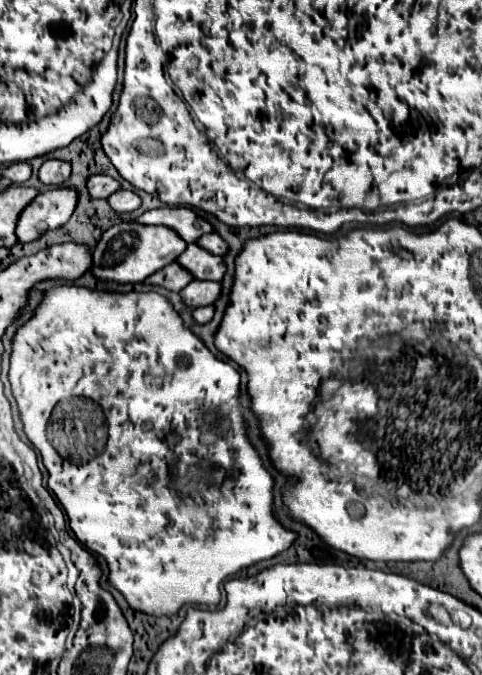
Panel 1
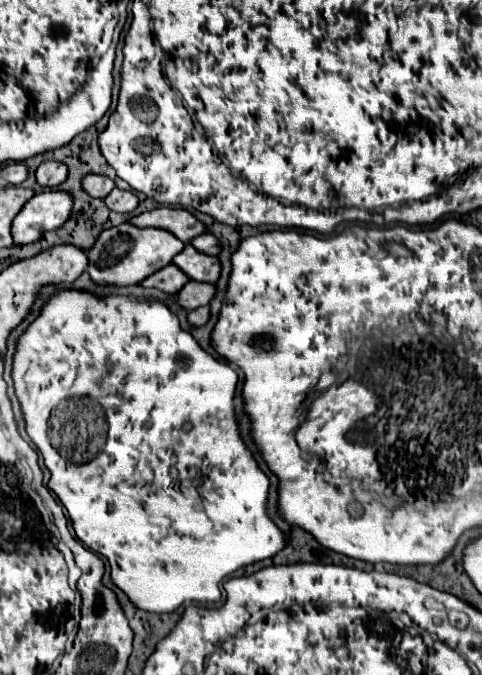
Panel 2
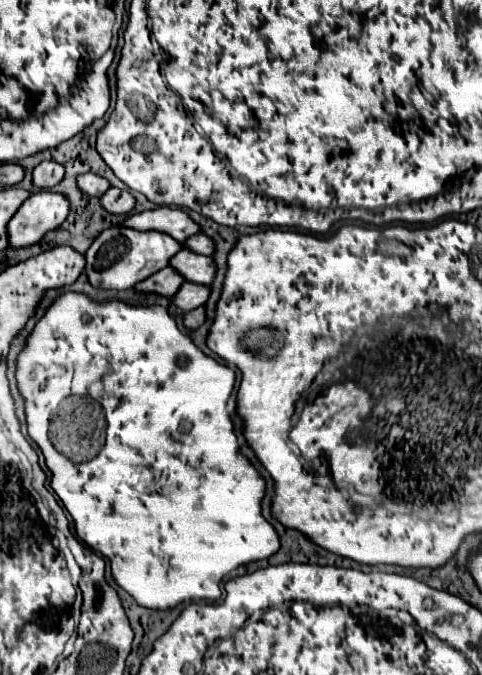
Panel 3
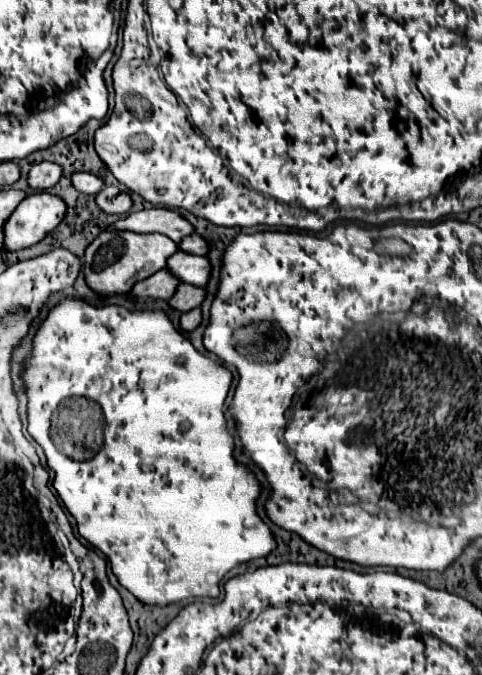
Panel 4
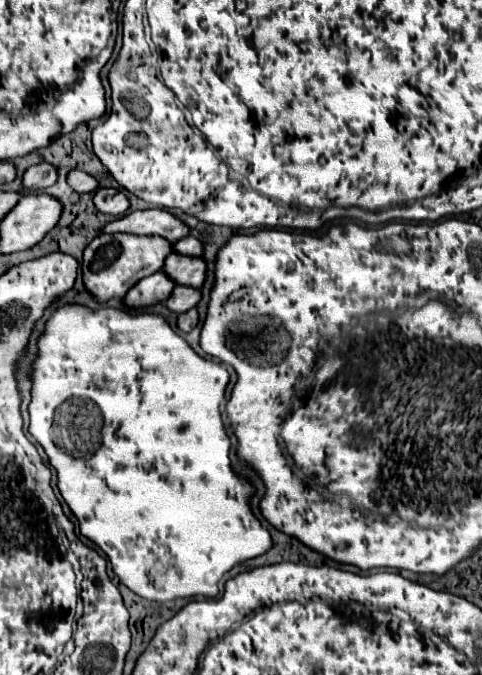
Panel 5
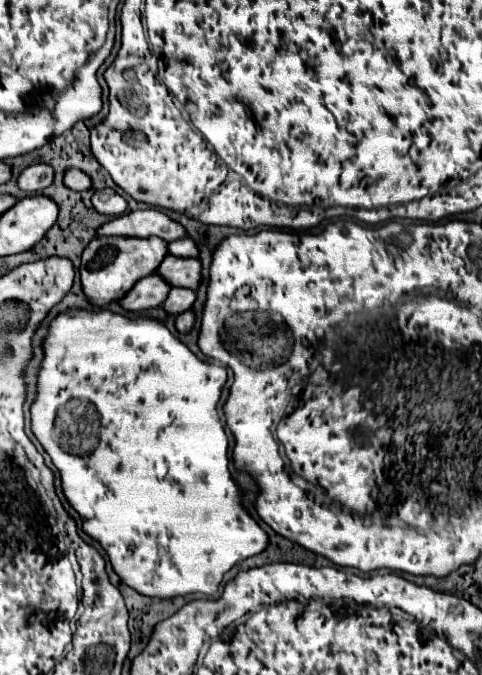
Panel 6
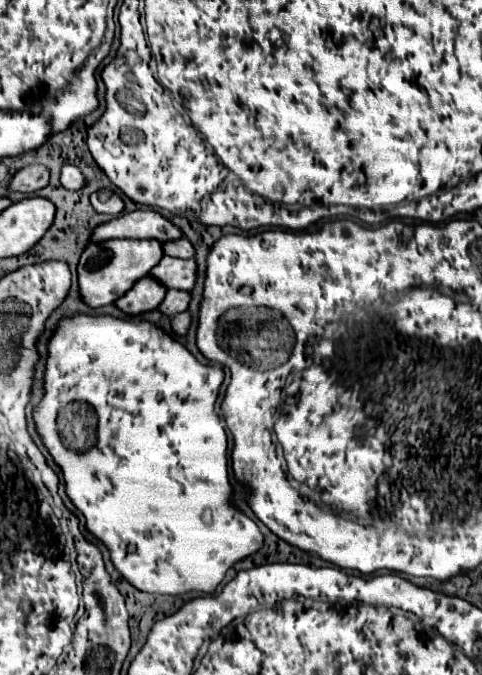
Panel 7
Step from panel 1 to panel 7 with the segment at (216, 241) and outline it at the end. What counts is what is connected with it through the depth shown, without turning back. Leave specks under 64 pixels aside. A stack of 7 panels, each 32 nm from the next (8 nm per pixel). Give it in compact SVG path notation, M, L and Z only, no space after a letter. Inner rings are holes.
M178 238L178 240L172 240L172 242L164 242L162 244L162 252L164 256L172 256L172 258L192 258L194 252L192 252L192 244L184 238Z

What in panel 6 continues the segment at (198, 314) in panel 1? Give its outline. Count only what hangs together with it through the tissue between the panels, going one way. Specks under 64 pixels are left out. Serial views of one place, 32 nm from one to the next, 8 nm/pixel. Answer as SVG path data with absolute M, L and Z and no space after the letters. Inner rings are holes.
M186 310L184 314L178 314L176 320L174 320L174 326L180 334L186 334L192 328L192 324L194 324L194 312L192 310Z

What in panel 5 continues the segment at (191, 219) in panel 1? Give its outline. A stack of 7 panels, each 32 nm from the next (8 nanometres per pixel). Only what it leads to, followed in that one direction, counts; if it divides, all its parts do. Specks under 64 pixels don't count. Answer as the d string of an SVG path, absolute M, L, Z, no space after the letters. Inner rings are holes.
M136 210L114 222L108 222L100 232L104 234L136 234L136 236L162 236L170 242L176 242L188 236L188 226L174 218L166 210Z

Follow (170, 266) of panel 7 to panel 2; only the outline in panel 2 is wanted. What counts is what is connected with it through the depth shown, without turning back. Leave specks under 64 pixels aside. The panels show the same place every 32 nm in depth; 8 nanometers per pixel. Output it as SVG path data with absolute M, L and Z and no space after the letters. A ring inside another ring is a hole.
M188 244L184 246L184 250L180 254L176 254L172 264L178 266L190 280L196 280L196 282L214 284L218 280L218 274L220 274L220 264L216 258L204 256L202 252L188 248Z

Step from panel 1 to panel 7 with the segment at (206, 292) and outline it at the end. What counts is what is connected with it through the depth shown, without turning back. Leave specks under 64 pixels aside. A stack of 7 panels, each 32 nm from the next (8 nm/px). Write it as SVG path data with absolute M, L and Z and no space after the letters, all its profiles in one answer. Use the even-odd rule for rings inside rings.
M168 290L166 298L160 302L158 310L166 316L176 316L188 308L190 294L188 292L178 292L178 290Z

